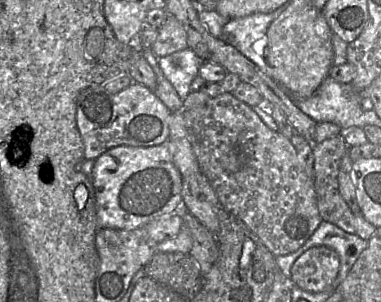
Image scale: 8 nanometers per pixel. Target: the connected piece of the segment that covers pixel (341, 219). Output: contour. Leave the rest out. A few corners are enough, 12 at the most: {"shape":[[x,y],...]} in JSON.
{"shape":[[337,135],[311,143],[322,220],[355,234],[339,191],[349,146]]}

